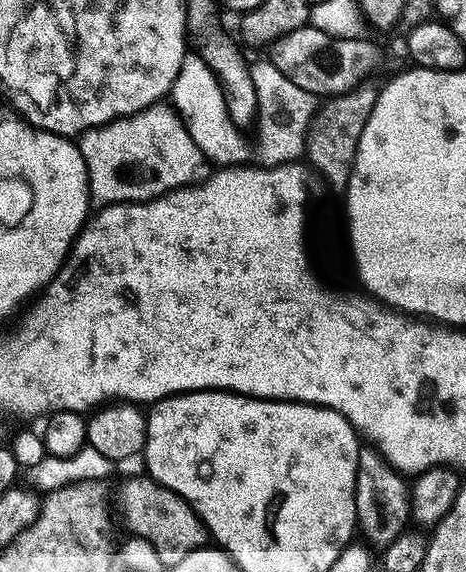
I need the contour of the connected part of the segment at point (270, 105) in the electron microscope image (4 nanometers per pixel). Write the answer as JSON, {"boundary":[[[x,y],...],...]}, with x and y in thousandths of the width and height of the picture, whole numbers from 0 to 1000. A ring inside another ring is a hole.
{"boundary":[[[573,105],[573,128],[560,128],[560,135],[573,135],[560,142],[560,164],[552,170],[552,203],[547,206],[547,227],[552,226],[552,243],[547,241],[547,267],[562,274],[571,290],[616,288],[639,280],[637,273],[655,267],[655,241],[663,236],[663,217],[672,213],[674,203],[685,189],[682,171],[670,163],[650,159],[650,152],[633,152],[599,117],[590,117]]]}

